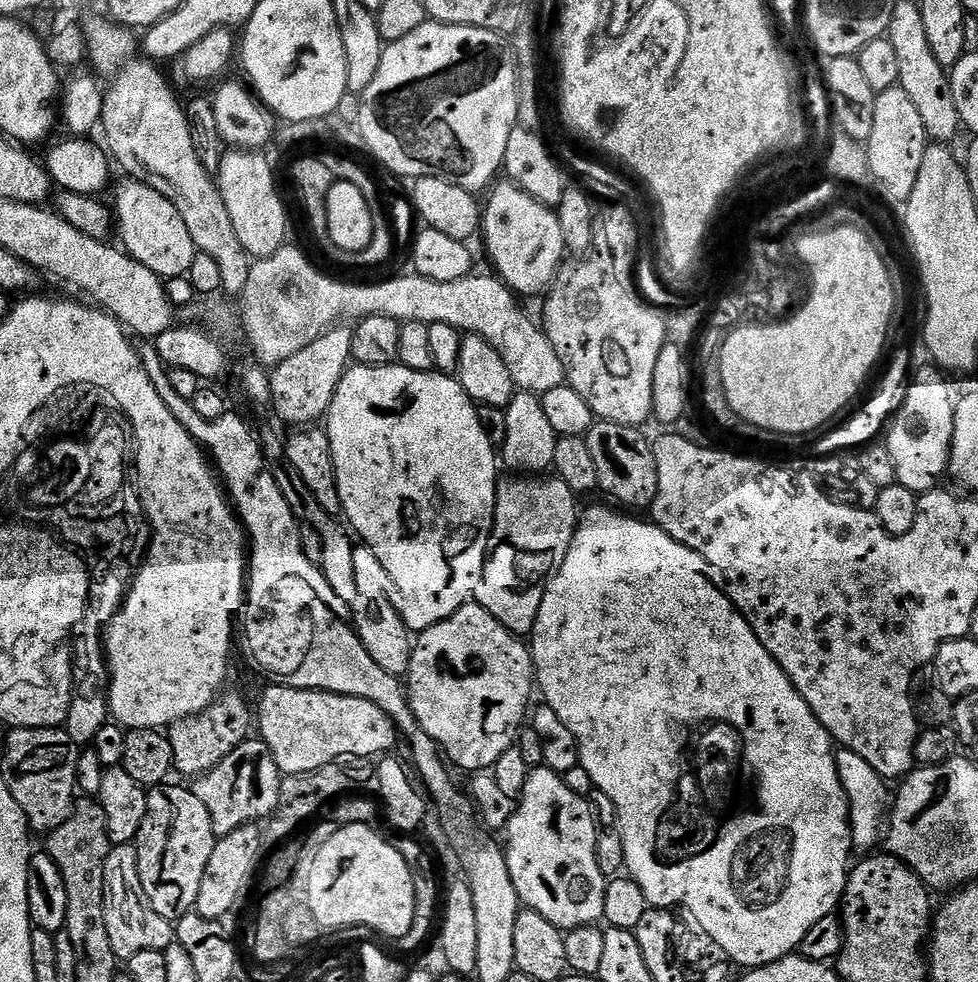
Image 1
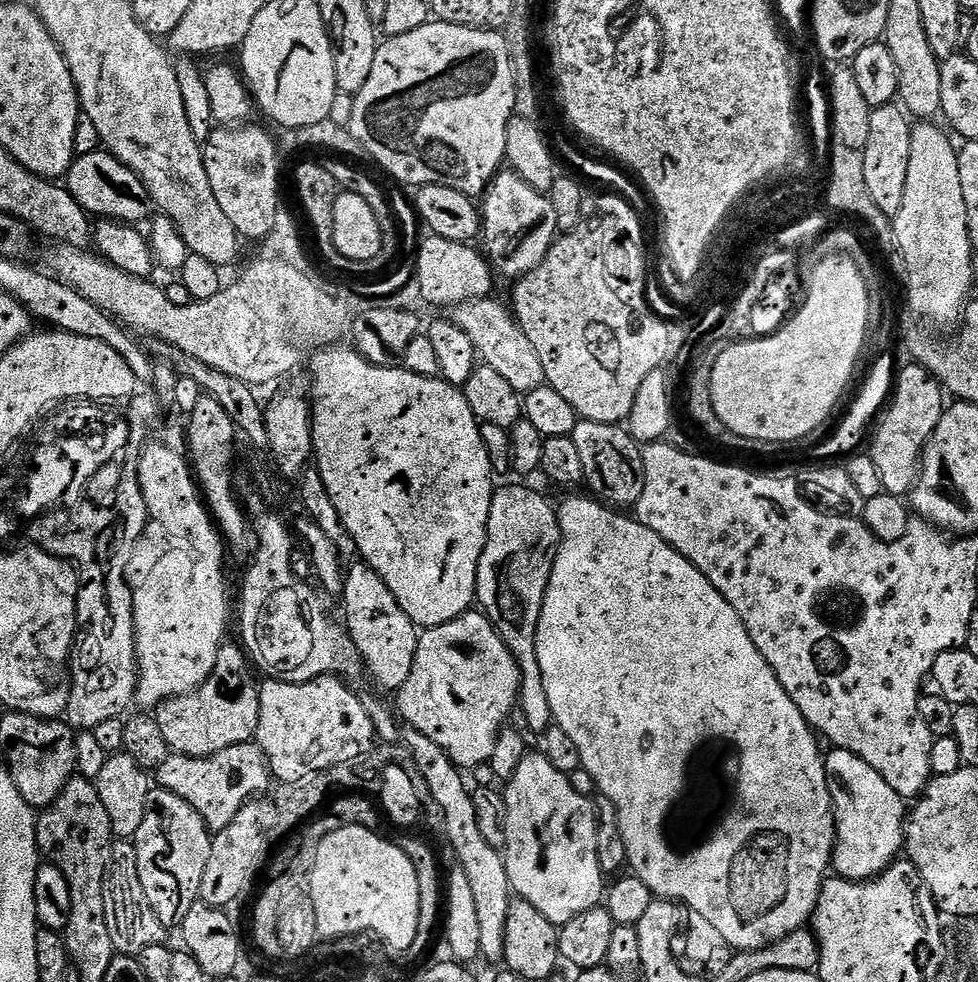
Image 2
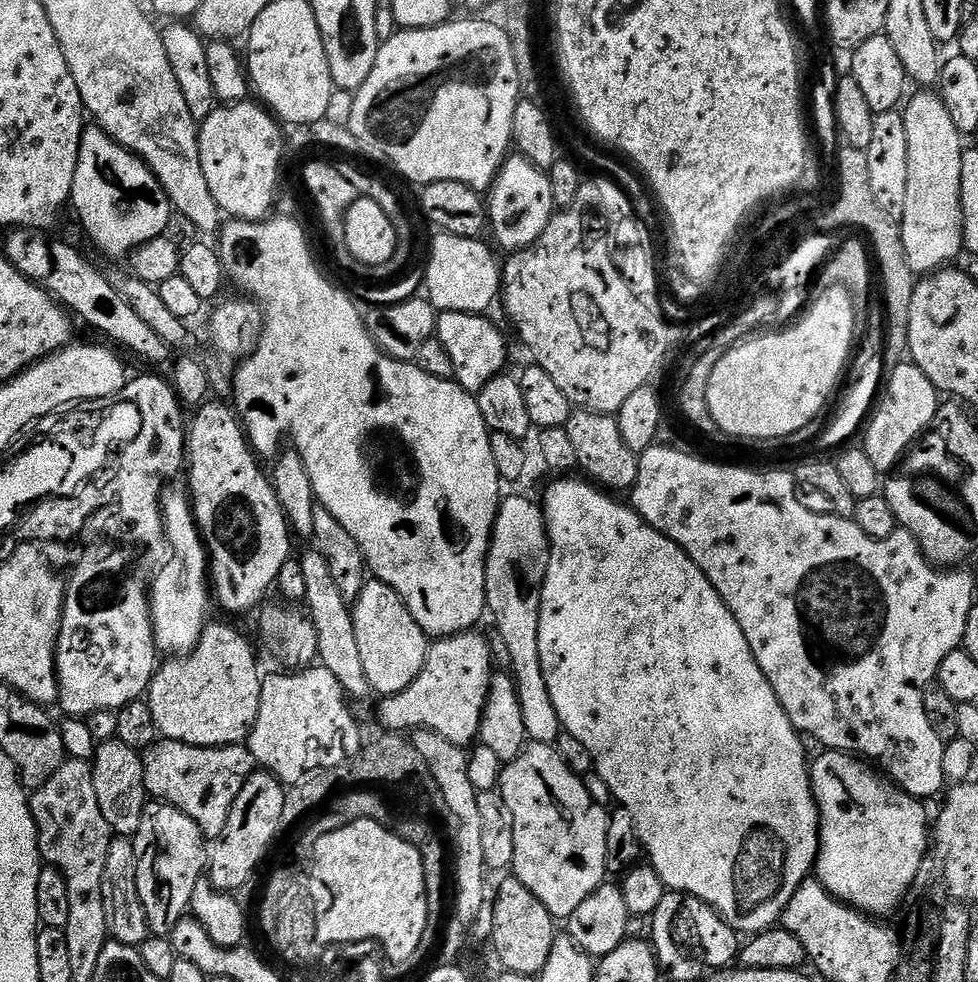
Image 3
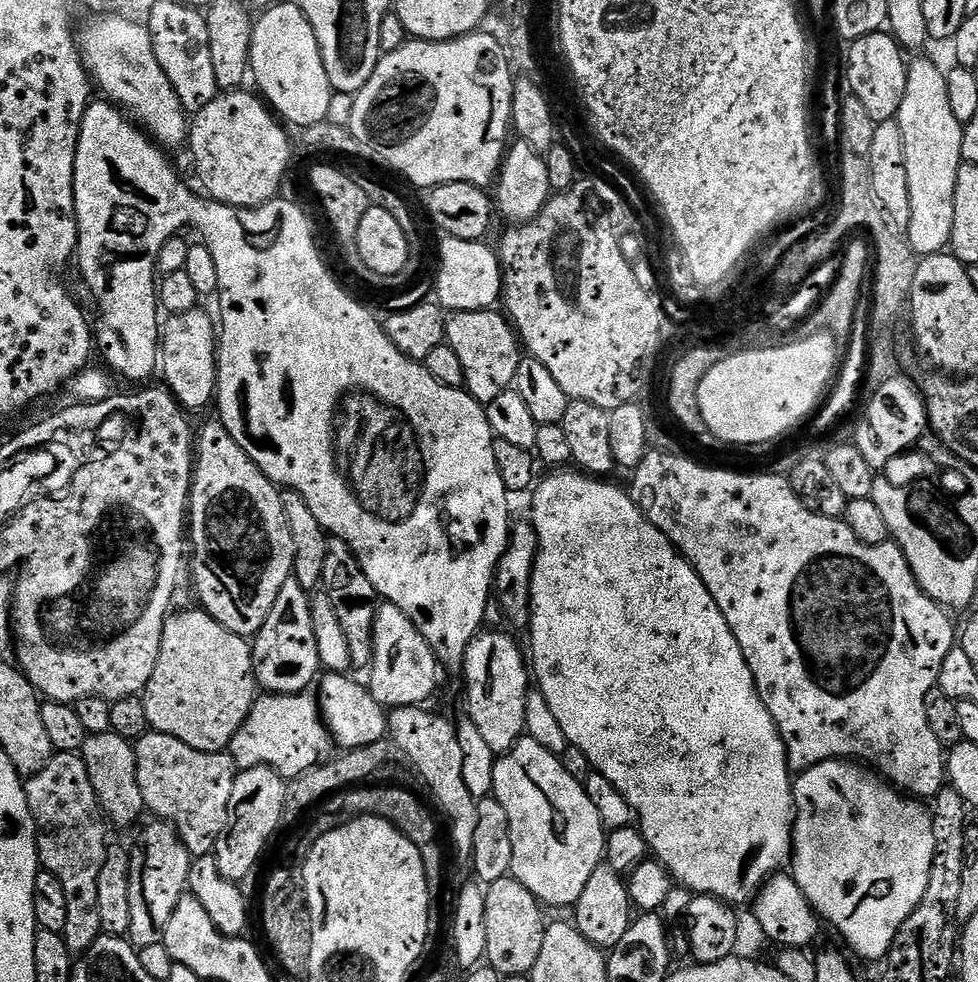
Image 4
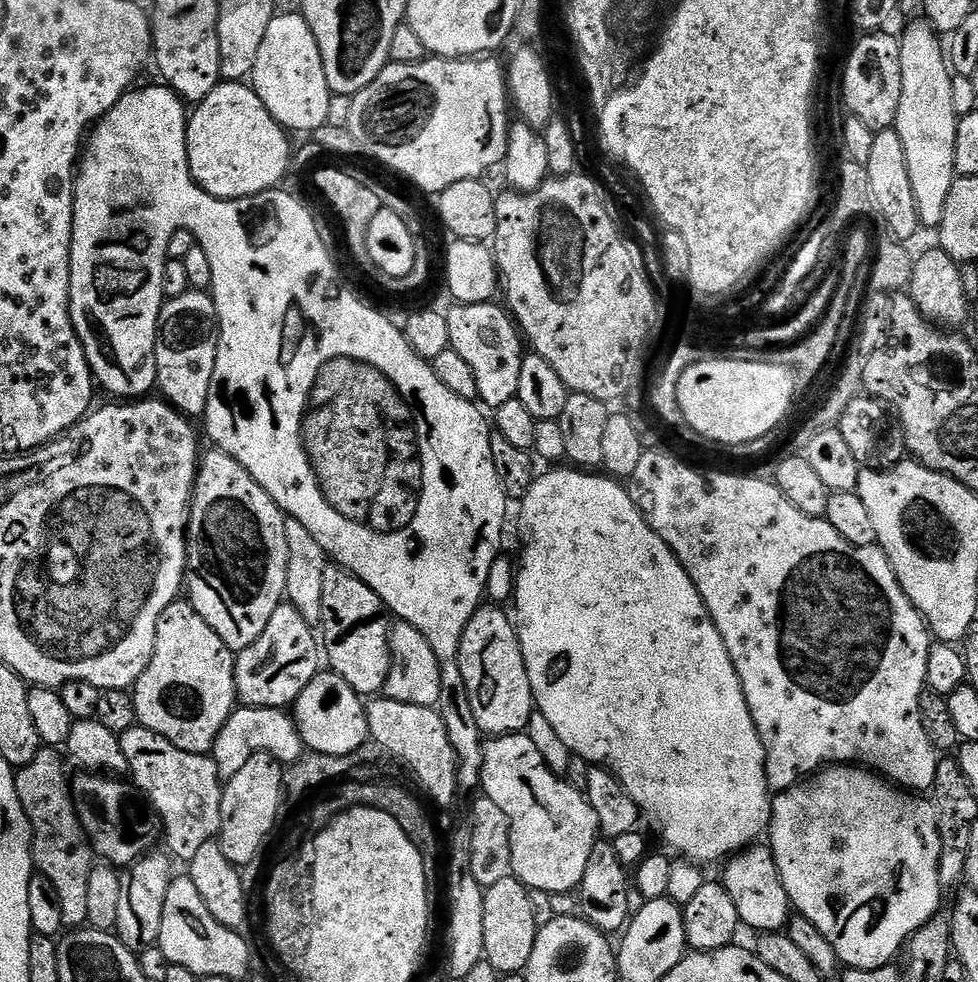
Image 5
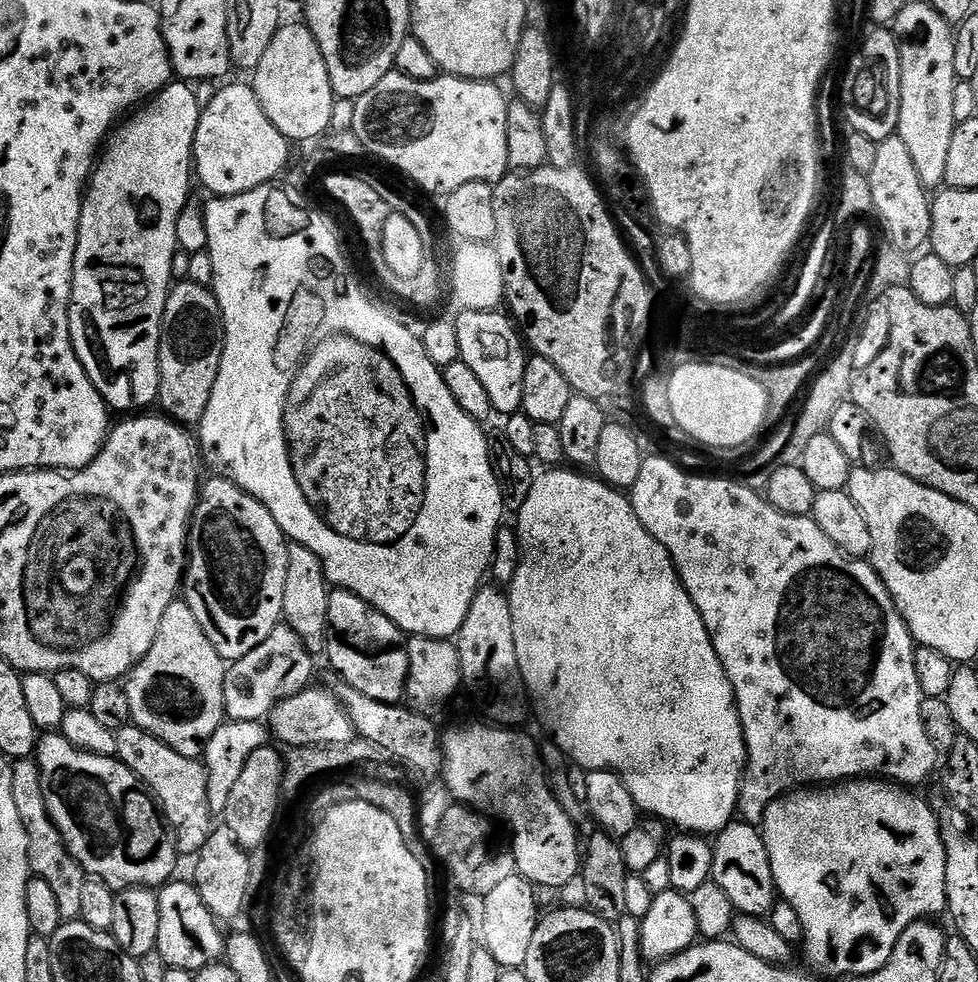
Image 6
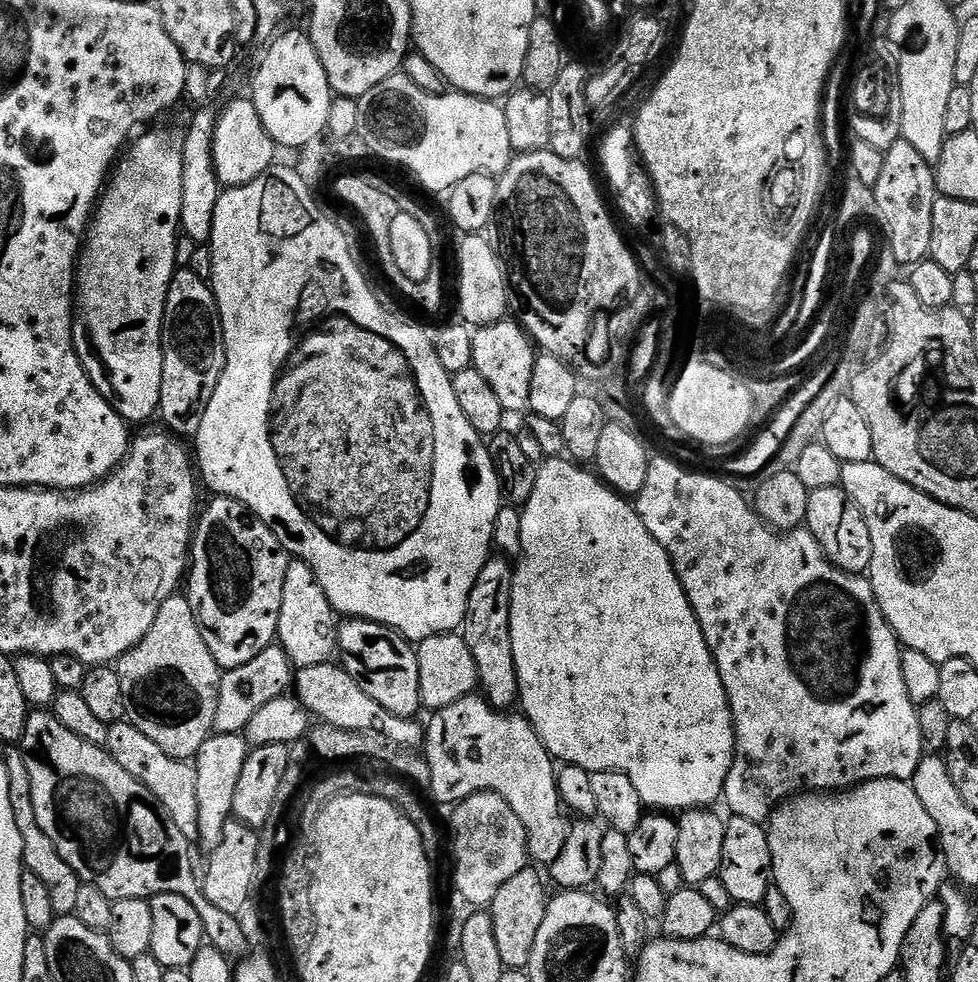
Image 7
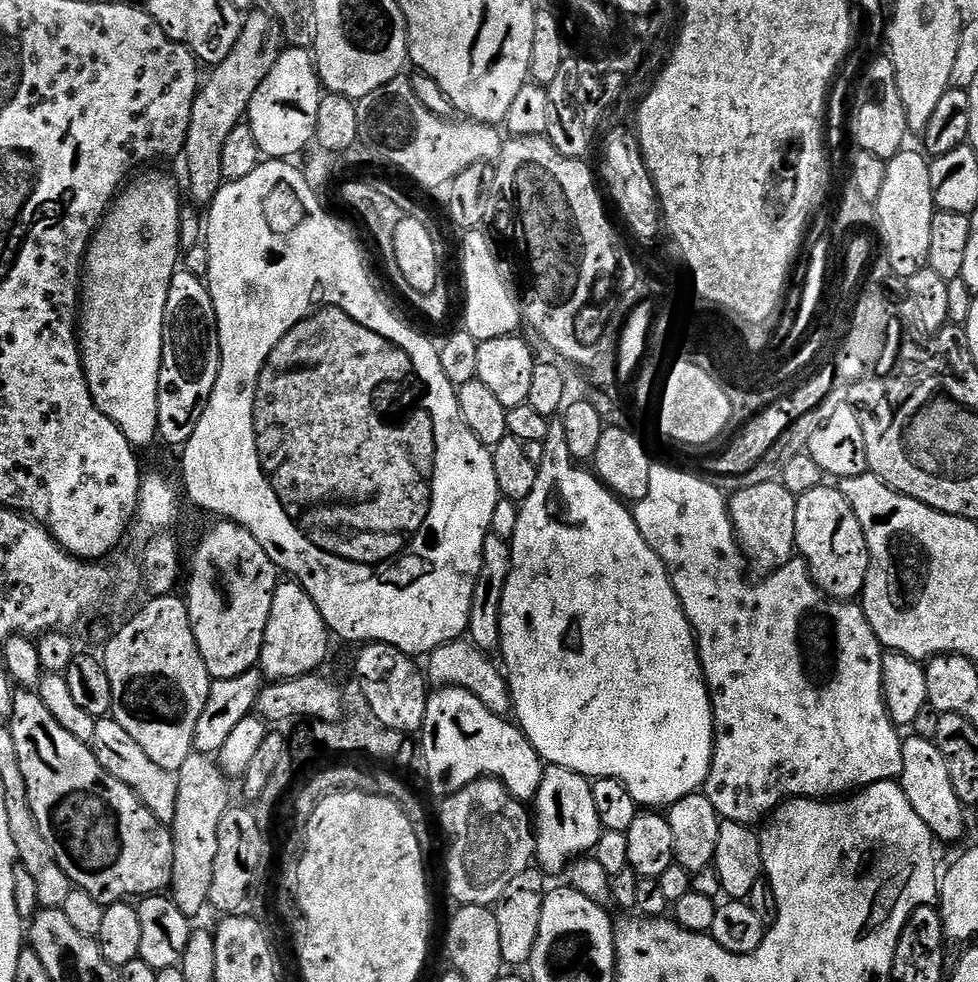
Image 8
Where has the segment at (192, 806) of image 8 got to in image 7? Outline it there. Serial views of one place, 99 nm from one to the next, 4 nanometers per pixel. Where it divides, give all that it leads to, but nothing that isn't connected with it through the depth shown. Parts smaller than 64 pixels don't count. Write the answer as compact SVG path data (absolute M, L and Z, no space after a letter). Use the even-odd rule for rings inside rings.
M215 733L202 742L202 750L194 757L196 769L196 786L198 792L198 837L208 850L218 846L222 840L222 830L232 816L234 802L234 786L238 786L238 774L242 774L242 766L246 762L250 745L243 735L234 733Z

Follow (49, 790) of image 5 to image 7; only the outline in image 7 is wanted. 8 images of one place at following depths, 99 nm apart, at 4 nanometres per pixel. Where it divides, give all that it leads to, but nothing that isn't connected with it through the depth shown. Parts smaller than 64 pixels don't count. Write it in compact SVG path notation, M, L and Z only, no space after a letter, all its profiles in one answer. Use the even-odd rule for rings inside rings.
M9 747L5 752L8 753L3 753L2 758L6 762L6 774L10 774L10 807L14 809L14 822L18 822L18 834L22 834L25 869L46 886L46 890L50 892L50 903L54 906L57 916L73 915L81 886L78 874L74 874L74 870L70 870L66 862L62 862L58 850L54 850L54 842L50 842L50 838L42 834L42 826L38 826L38 818L34 818L30 774L26 774L24 756L19 747Z

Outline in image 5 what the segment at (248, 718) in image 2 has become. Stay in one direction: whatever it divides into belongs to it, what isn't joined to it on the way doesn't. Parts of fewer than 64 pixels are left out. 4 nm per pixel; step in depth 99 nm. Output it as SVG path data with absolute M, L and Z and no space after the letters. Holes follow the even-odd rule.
M177 598L158 618L154 654L131 689L139 727L162 734L178 750L207 756L230 714L238 707L235 684L236 656L206 626L191 602Z

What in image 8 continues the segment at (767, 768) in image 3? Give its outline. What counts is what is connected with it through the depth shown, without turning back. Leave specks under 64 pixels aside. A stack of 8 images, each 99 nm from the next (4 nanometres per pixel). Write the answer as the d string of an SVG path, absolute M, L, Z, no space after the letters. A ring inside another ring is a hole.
M559 418L548 425L548 436L544 439L544 457L537 470L537 484L530 496L519 505L517 526L511 536L512 565L506 578L506 590L502 590L502 614L500 615L499 655L504 655L502 668L508 678L512 695L512 712L515 723L526 734L526 738L538 750L545 765L565 767L582 776L601 780L617 780L630 790L637 805L660 810L682 798L699 793L710 774L712 755L716 745L716 727L700 655L696 649L696 635L674 594L674 586L668 577L663 562L654 554L652 547L642 538L636 525L635 515L628 512L623 503L609 492L591 471L576 472L570 446L566 446L566 430L562 430Z

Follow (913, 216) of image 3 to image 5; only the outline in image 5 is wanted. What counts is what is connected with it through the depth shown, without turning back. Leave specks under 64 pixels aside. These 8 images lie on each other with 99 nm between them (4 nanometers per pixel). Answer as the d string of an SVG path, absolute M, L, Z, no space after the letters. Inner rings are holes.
M927 22L921 24L912 24L905 30L904 36L899 37L900 41L900 65L902 66L902 102L898 102L898 118L894 125L898 138L902 138L902 146L906 150L906 166L910 166L910 182L914 186L914 202L918 202L918 214L920 215L920 223L925 229L939 229L942 222L944 207L946 206L946 198L950 198L950 186L955 182L957 172L955 168L955 144L958 117L954 110L954 90L952 89L953 71L950 67L950 61L946 55L945 45L940 45L941 37L935 28Z

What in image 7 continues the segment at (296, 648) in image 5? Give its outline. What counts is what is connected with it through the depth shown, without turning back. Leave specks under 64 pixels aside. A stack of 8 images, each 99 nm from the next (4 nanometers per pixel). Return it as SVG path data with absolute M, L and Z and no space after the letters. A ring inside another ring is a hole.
M276 644L262 651L258 657L246 665L225 671L220 679L218 709L214 718L213 731L234 734L245 731L250 718L267 702L283 695L285 693L283 691L291 687L293 678L294 672L288 656L283 648Z

